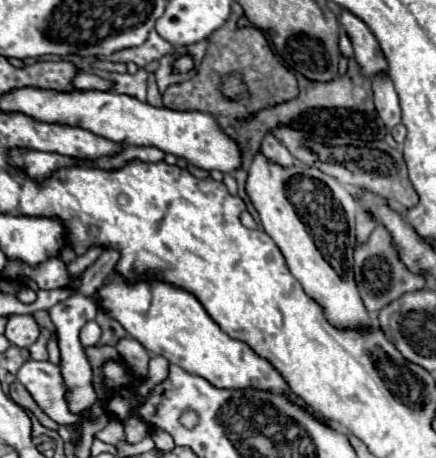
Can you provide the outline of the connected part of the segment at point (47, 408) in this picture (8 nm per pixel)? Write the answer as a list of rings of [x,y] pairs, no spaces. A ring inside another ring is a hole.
[[[26,360],[20,368],[16,378],[26,386],[26,390],[34,396],[40,408],[58,424],[74,426],[78,422],[76,416],[68,412],[64,402],[64,384],[60,376],[60,368],[48,360]]]

